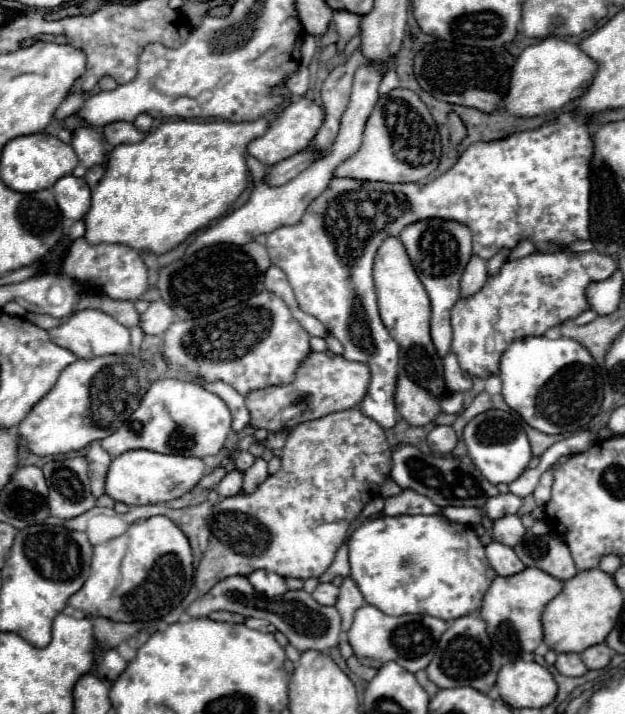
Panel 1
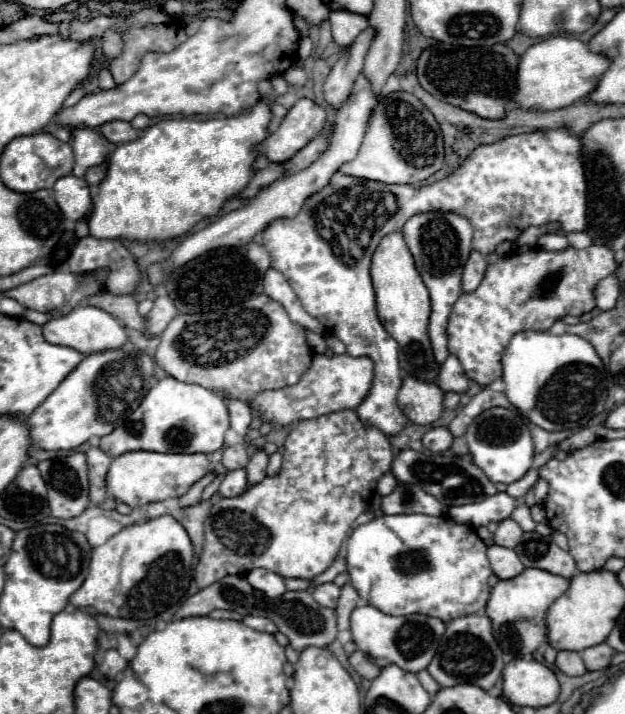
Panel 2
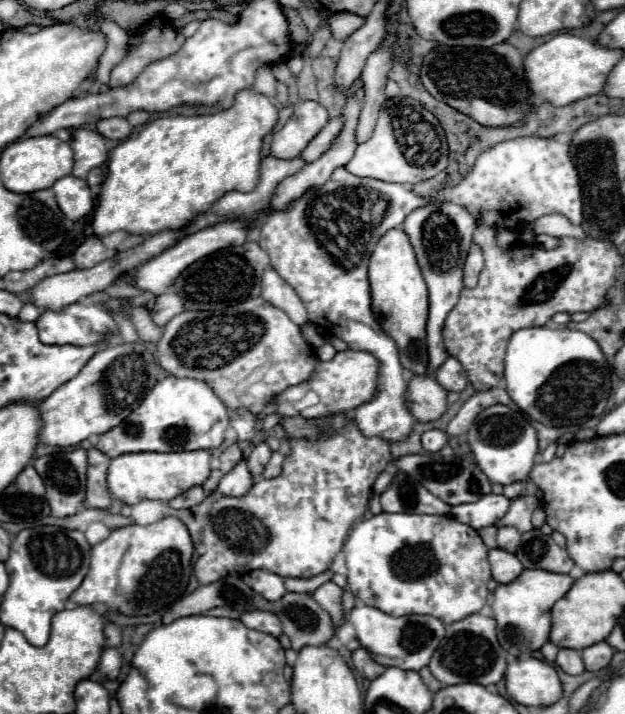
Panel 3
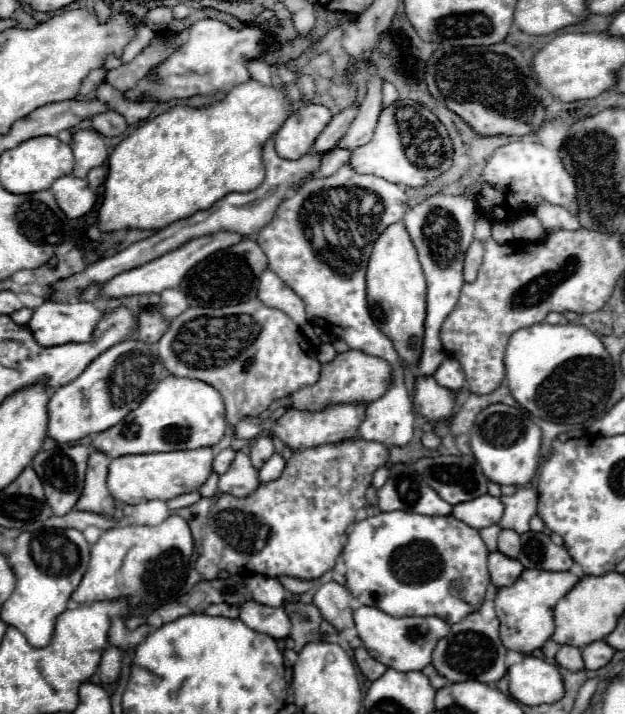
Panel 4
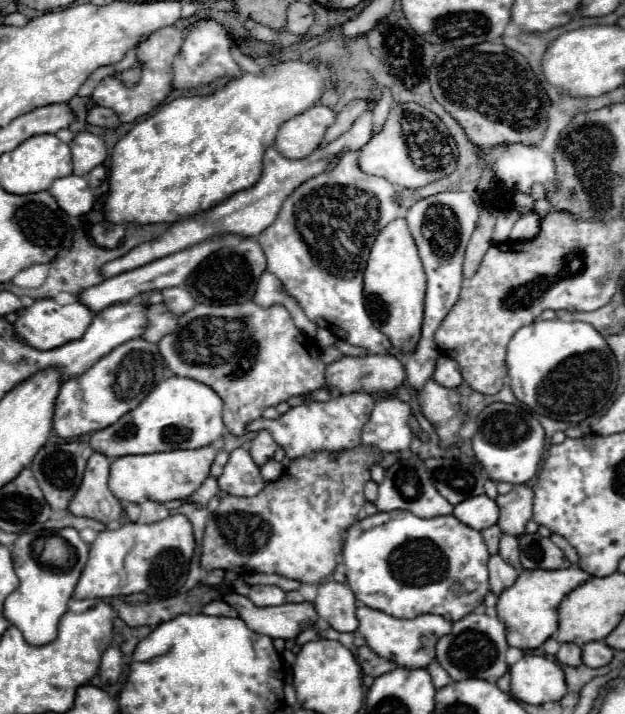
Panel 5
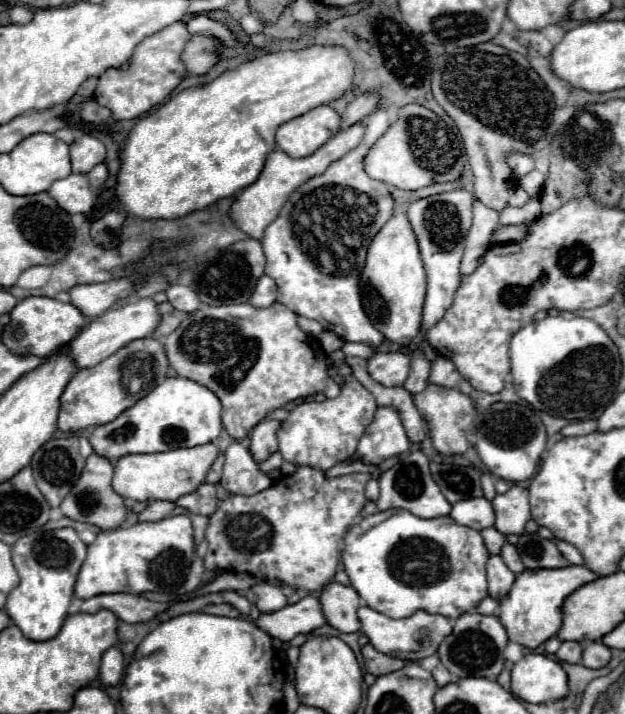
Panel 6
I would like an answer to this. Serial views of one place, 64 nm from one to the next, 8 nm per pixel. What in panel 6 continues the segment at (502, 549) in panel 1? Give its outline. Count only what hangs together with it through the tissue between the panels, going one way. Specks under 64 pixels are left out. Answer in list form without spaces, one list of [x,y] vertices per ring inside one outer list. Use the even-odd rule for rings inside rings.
[[[490,556],[486,564],[486,572],[488,572],[488,596],[494,600],[502,600],[510,592],[516,580],[514,572],[506,568],[500,556]]]

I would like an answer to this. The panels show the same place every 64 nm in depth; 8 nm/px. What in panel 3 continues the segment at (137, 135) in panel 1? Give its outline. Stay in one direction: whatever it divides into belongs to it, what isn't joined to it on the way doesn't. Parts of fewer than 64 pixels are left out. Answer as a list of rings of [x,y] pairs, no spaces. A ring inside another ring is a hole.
[[[112,116],[112,118],[98,120],[98,122],[96,122],[96,128],[98,128],[98,132],[100,132],[104,138],[110,138],[110,140],[128,138],[130,132],[132,132],[132,126],[128,124],[128,120],[126,120],[126,118],[120,118],[120,116]]]

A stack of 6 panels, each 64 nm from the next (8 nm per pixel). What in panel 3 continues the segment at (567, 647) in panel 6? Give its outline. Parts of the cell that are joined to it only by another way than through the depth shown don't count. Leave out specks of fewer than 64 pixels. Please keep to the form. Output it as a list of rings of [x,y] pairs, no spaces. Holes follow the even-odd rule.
[[[562,648],[556,656],[556,664],[566,672],[566,674],[582,674],[584,672],[584,662],[580,658],[578,650]]]

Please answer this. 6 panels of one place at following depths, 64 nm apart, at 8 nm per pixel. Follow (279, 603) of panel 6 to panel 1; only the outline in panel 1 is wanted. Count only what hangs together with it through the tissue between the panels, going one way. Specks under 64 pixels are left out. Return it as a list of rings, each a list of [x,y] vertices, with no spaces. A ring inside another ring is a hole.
[[[254,570],[248,576],[248,580],[254,588],[258,588],[258,592],[262,592],[266,596],[282,596],[284,592],[288,592],[286,580],[274,572],[268,572],[268,570]]]

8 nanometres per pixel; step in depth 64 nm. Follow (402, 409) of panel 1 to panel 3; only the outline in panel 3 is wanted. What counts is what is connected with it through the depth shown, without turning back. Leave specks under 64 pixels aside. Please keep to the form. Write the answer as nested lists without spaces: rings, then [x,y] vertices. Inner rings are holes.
[[[412,376],[408,382],[410,412],[420,422],[438,420],[448,408],[446,394],[448,392],[432,376]]]

